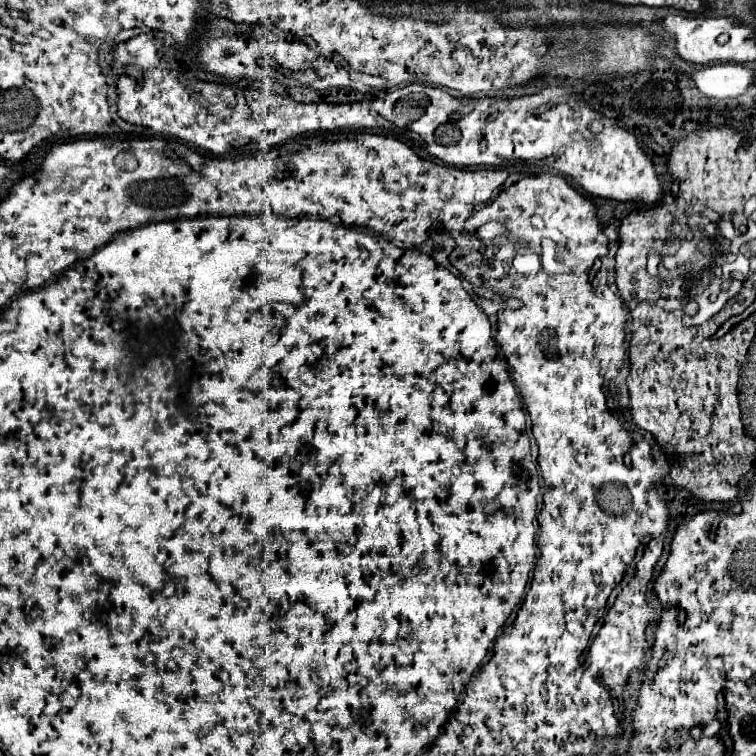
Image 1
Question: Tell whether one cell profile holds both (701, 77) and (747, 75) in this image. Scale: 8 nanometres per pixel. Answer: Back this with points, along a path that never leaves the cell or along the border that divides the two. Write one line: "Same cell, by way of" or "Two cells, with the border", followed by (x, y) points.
Same cell, by way of (724, 84)

